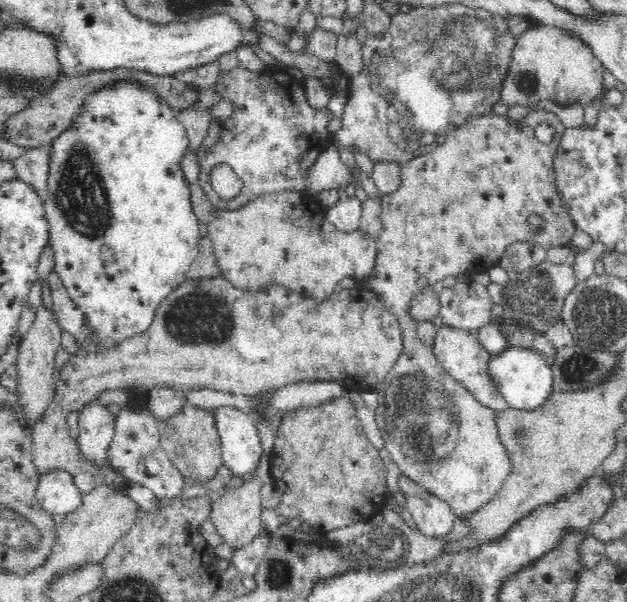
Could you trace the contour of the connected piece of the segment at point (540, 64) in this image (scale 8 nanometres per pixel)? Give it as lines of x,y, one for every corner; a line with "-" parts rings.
538,22
531,24
516,39
516,44
501,90
502,104
518,104
531,110
540,107
544,100
585,105
600,94
605,67
573,30

